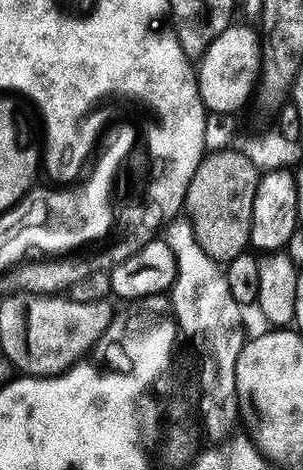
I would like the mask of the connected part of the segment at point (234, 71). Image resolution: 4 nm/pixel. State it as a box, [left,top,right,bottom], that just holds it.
[197,22,261,113]

